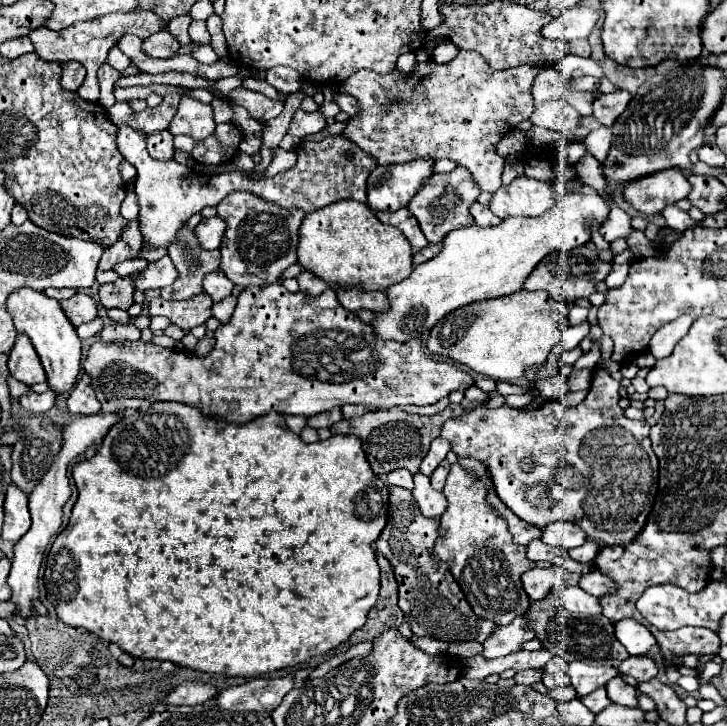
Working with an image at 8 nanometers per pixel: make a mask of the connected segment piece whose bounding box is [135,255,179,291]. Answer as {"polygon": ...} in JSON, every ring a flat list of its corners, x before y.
{"polygon":[[165,255,163,259,149,263,149,267,145,271,141,271,141,277,135,281,135,289,145,291,145,289,157,289,157,287,167,287,177,279,177,271,175,265,171,263,171,259]]}

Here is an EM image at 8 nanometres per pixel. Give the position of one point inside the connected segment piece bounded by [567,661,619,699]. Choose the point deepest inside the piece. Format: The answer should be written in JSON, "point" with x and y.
{"point":[585,678]}

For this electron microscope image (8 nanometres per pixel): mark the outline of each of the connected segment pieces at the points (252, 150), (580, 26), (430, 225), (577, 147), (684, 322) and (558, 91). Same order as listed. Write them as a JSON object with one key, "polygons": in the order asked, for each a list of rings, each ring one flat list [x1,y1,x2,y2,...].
{"polygons":[[[243,137,239,149,243,153,247,153,247,155,255,155,255,153,259,153,259,147,261,147,261,139,259,137]],[[571,7,571,9,565,9,557,19,547,23,541,35,545,39,565,39,565,41,587,39,597,19,599,19,599,13,589,7]],[[457,167,449,173,431,175,431,179,427,179,427,183,423,183,423,187,415,193,415,197,411,199,411,203,407,207,417,217,419,227,421,227,423,235,427,237,427,241,435,243,435,241,443,241,443,237,453,229,473,225,469,207,477,201,479,193,481,191,479,191,479,185,475,183,473,175,465,167]],[[571,143,571,145,567,147,567,161,575,165,585,153,587,153,587,149,585,149,583,143]],[[681,315,677,317,675,321,663,325,653,337,651,337,651,343,649,343,649,351,655,355,655,359,661,359,661,357,667,357,671,355,673,347,677,345,677,341,686,335,691,323,695,321,695,315]],[[543,67,539,71,531,93,535,99,535,113,531,115,533,125,541,125,551,131,563,131,581,123,581,115,565,101,565,87,553,67]]]}

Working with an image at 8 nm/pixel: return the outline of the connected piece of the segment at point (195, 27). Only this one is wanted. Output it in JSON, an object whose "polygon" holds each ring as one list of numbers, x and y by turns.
{"polygon":[[191,21,189,25,189,33,193,41,211,41,211,35,205,27,205,21]]}

